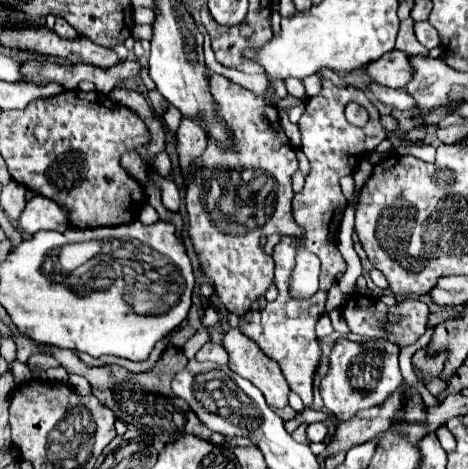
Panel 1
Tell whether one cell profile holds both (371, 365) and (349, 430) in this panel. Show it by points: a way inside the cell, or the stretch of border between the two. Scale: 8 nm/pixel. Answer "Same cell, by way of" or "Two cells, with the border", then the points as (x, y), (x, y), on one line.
Two cells, with the border (339, 422), (349, 421), (351, 418), (354, 418), (358, 411), (381, 406), (395, 390), (403, 386)

